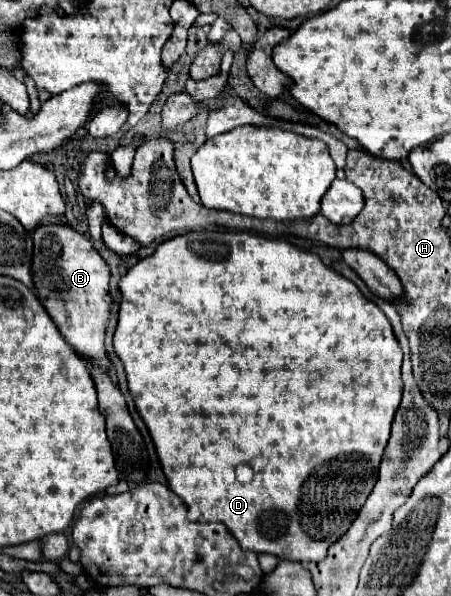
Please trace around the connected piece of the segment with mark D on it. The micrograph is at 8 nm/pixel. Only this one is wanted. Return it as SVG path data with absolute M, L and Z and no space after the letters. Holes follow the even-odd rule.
M193 231L167 239L153 255L139 259L139 263L127 271L119 281L119 289L121 305L113 347L125 365L129 391L153 437L169 487L189 509L187 517L191 521L225 523L243 551L271 553L279 559L303 563L325 559L329 545L351 527L377 483L383 451L391 435L391 423L401 403L403 353L385 313L367 299L355 283L327 267L317 253L297 249L283 239L263 239L245 231ZM239 463L249 463L255 471L253 481L247 485L237 483L235 479L235 467Z

